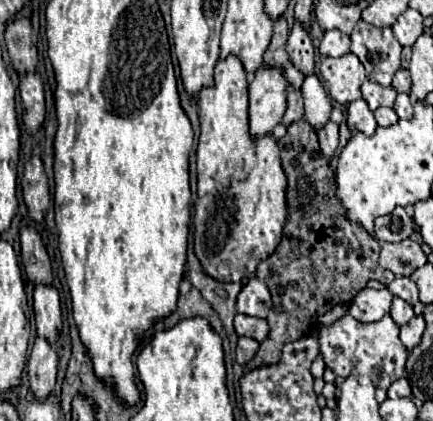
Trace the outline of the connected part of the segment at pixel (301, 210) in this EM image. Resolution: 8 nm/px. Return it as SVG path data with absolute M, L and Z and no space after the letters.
M297 121L287 129L287 135L279 143L283 169L289 177L289 215L281 243L257 269L257 277L267 279L267 287L273 295L273 307L267 315L271 333L261 343L251 363L247 363L247 369L277 363L287 341L299 339L311 331L315 315L325 315L337 303L351 303L367 281L375 279L389 285L395 279L391 271L381 271L377 263L381 251L379 241L375 241L361 225L347 219L347 211L335 193L335 175L319 151L315 129L307 121Z

